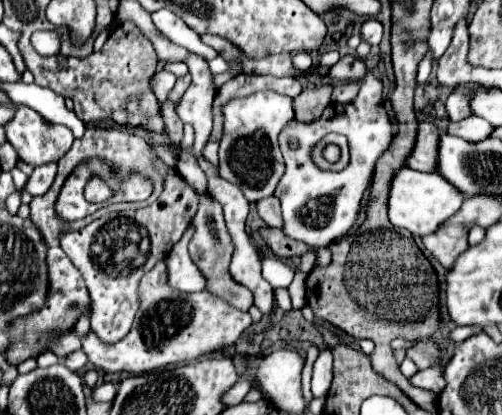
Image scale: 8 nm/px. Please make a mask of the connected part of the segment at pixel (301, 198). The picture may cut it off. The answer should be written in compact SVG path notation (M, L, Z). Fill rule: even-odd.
M367 71L367 77L361 83L361 91L355 99L355 103L349 105L329 105L321 119L313 123L297 123L295 119L289 121L281 133L279 133L279 147L285 159L285 173L275 189L275 197L281 203L283 213L283 227L281 231L289 239L303 241L315 248L314 267L328 265L331 261L331 252L327 251L327 245L339 237L343 237L351 225L355 223L355 217L361 207L363 193L369 185L369 179L373 175L373 167L377 159L383 155L383 151L391 143L391 123L383 109L381 101L381 81ZM327 133L341 133L349 141L351 149L351 161L343 171L321 171L311 161L311 151L315 143L319 143ZM295 137L299 141L299 149L289 149L287 141Z

